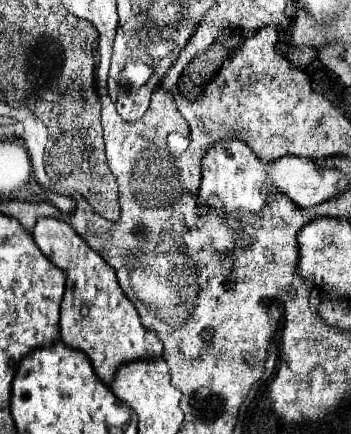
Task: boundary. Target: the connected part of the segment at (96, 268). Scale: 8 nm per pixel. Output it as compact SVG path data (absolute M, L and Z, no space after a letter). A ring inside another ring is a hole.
M41 217L33 227L33 239L43 255L51 263L61 267L67 275L59 323L61 339L65 345L85 351L95 369L95 375L105 385L111 383L111 377L115 377L115 371L123 363L141 357L145 359L163 355L163 345L159 337L155 335L155 331L141 325L141 317L135 305L125 297L123 289L119 287L113 267L109 267L105 259L77 235L71 223L53 217Z

